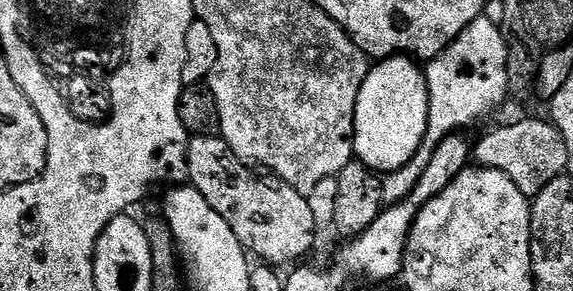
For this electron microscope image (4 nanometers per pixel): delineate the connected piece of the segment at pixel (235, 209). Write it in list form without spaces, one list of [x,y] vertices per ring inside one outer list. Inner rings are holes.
[[[197,135],[187,145],[187,179],[233,229],[244,251],[268,265],[291,263],[311,251],[317,232],[306,194],[271,173],[260,173],[233,153],[222,137]]]

